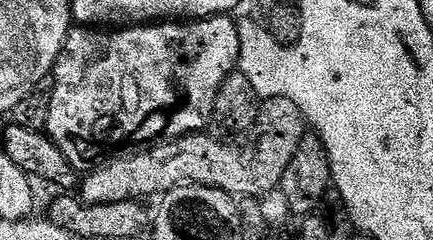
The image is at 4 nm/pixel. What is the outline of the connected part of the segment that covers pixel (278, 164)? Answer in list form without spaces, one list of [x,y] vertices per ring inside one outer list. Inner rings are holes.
[[[274,98],[272,104],[267,106],[267,114],[263,117],[261,136],[255,146],[238,150],[238,148],[223,148],[219,144],[213,144],[212,140],[202,139],[198,134],[192,136],[180,136],[178,140],[167,140],[160,144],[152,145],[136,154],[125,154],[120,158],[114,158],[104,166],[94,168],[91,172],[84,173],[79,184],[79,198],[85,204],[110,204],[111,202],[127,202],[135,200],[144,201],[144,196],[160,197],[180,187],[189,180],[201,181],[201,184],[220,185],[236,192],[262,192],[271,188],[281,176],[282,169],[290,164],[299,150],[300,142],[307,135],[305,116],[287,98]]]

